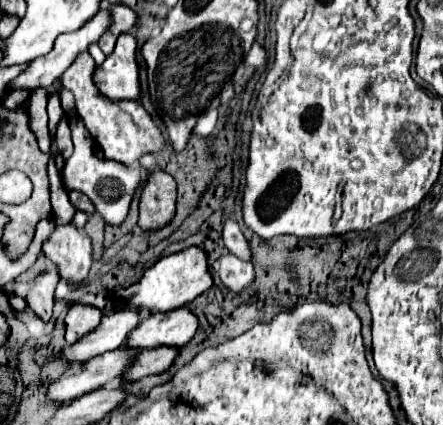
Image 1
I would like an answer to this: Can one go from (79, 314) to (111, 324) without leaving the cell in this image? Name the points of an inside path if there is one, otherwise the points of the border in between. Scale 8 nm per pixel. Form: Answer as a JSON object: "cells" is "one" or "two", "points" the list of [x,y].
{"cells":"two","points":[[68,345],[79,344],[85,336],[88,336],[88,333],[95,332],[101,323],[104,313]]}

